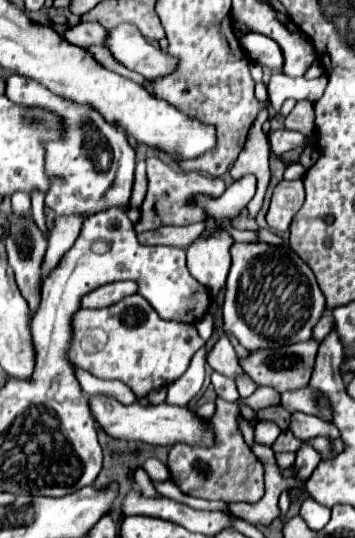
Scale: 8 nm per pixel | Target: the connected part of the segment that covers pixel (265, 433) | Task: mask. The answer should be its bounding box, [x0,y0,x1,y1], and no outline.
[256,423,280,445]

